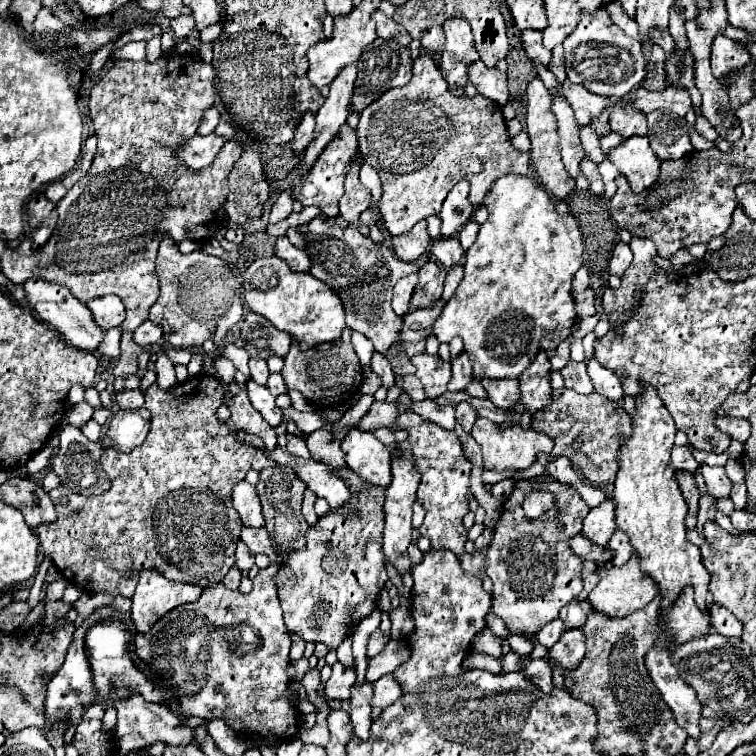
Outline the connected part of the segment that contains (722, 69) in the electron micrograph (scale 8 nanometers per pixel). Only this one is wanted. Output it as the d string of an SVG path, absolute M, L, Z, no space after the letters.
M720 35L714 39L712 73L716 79L726 81L726 77L730 77L730 73L736 73L736 69L742 69L746 61L750 61L750 53L742 43L732 41L726 35Z

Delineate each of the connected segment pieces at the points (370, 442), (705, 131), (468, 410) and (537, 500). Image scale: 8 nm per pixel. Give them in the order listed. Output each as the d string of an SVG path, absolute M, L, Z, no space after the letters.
M352 429L344 443L348 467L358 473L366 483L388 487L390 485L390 449L384 447L374 433Z
M694 109L694 111L696 111L696 117L698 117L698 121L696 121L696 131L700 131L706 139L714 141L714 139L718 137L718 133L716 133L716 131L714 131L714 127L706 121L706 117L702 117L700 109Z
M460 403L460 405L456 405L456 421L462 425L462 429L464 429L466 433L472 431L476 419L478 419L478 413L476 413L476 409L474 409L470 403Z
M532 491L524 499L524 511L526 511L526 517L530 517L530 519L540 517L544 511L548 511L552 507L554 507L554 495L548 491Z

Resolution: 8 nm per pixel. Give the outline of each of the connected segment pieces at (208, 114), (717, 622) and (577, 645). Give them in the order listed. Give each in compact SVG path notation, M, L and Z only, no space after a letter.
M210 107L204 111L204 117L200 121L200 127L198 127L198 135L210 135L214 133L214 129L218 127L220 123L220 113L216 107Z
M714 603L710 607L710 615L712 615L712 627L716 633L720 635L730 635L730 637L740 637L742 635L742 621L738 621L728 609L724 609L722 605Z
M570 629L560 635L554 647L548 651L550 663L562 669L576 669L584 657L584 633L580 629Z

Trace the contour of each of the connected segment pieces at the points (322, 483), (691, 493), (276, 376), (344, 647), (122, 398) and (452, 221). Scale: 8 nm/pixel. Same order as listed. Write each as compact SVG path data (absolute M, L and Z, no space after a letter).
M276 447L274 451L268 453L270 459L274 459L277 465L290 465L296 475L318 495L324 497L332 509L340 509L342 505L346 505L352 499L352 491L346 485L346 481L342 477L338 477L334 473L334 469L330 469L324 463L316 463L312 459L302 459L301 457L292 455L286 449Z
M678 471L676 473L676 481L682 489L682 495L688 503L688 515L686 515L686 527L694 529L696 527L696 513L698 513L698 499L700 499L700 491L696 487L694 475L688 471Z
M272 373L272 375L270 375L270 379L268 379L268 389L270 389L276 397L282 395L282 393L288 393L288 387L286 387L286 383L284 383L284 379L282 379L280 373Z
M346 637L346 639L340 643L336 655L338 655L338 661L340 661L340 663L344 663L344 665L346 665L346 663L348 663L348 665L354 665L354 657L352 657L352 639L350 639L350 637Z
M122 389L116 393L116 403L118 407L142 407L144 405L144 395L140 389Z
M462 181L444 199L440 209L442 237L454 237L470 221L470 215L474 213L474 205L468 201L468 189L470 183Z

